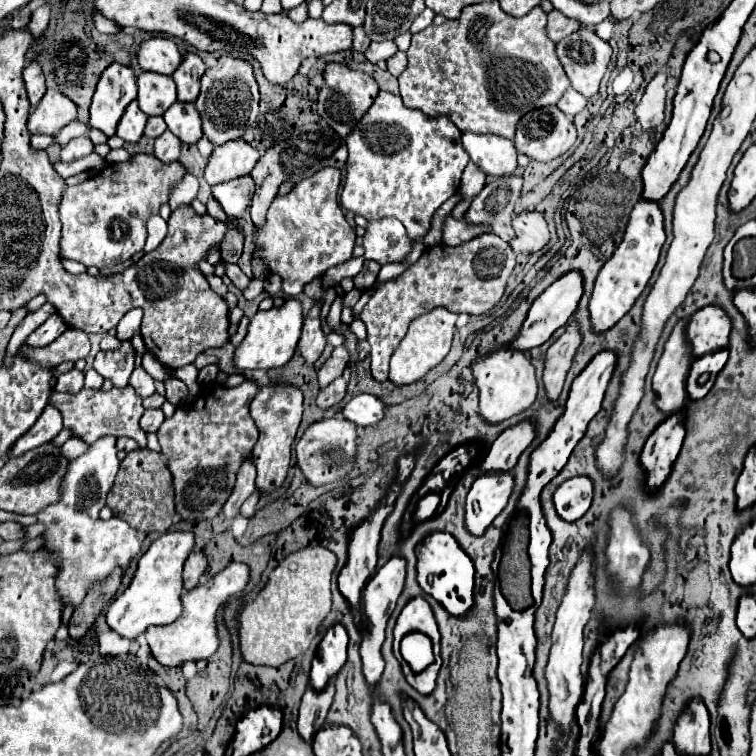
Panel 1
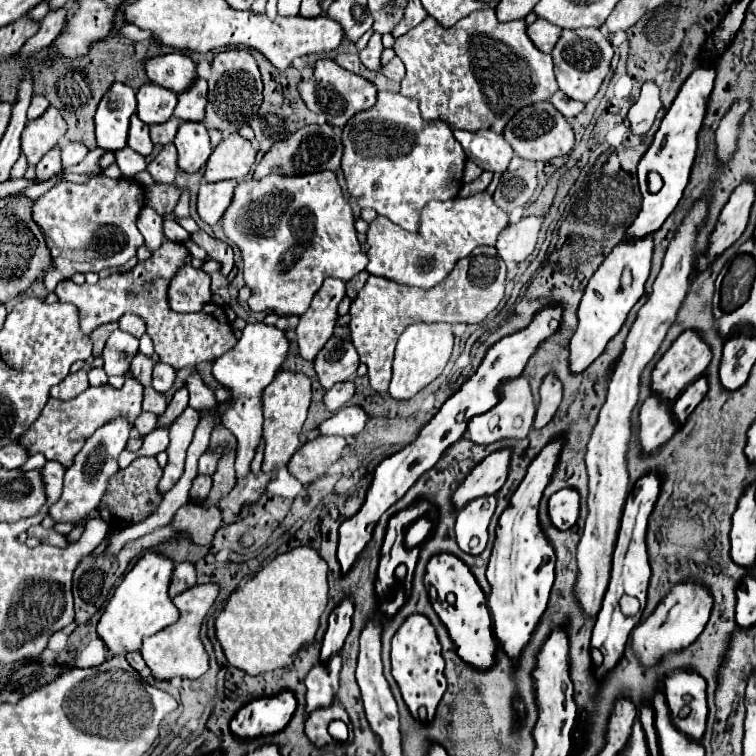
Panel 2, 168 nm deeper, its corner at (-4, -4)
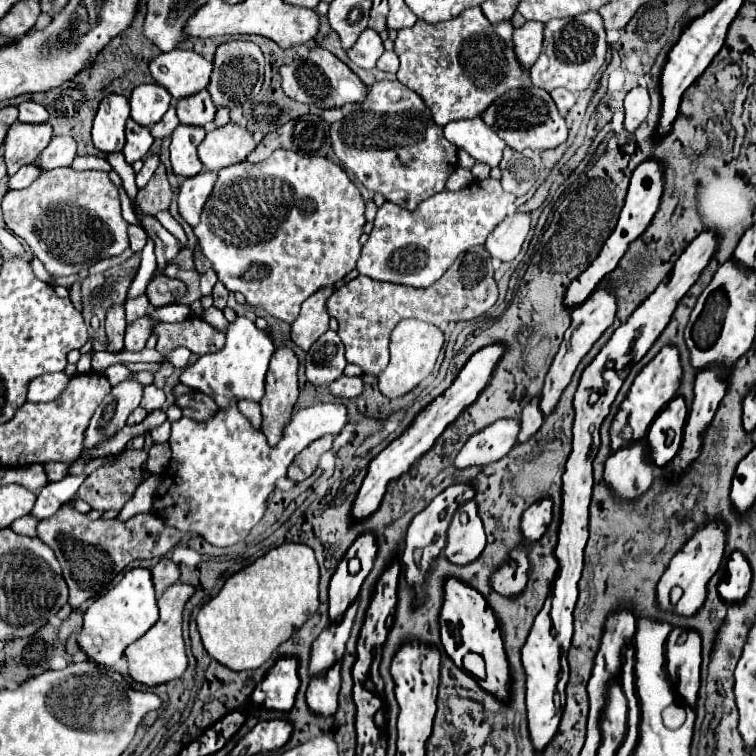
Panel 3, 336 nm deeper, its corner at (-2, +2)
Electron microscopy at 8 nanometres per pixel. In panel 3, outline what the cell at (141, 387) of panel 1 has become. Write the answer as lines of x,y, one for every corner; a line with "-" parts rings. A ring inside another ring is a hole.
142,317
138,319
138,323
130,323
128,329
126,329
126,337
124,337
124,343
126,343
126,351
142,351
146,347
146,341
152,333
152,327
156,323
152,323
148,317

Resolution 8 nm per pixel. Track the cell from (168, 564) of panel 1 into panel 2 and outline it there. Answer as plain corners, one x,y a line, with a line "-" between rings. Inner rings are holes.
148,551
138,559
132,571
126,573
122,583
116,587
112,599
108,601
96,627
98,637
104,641
110,655
124,655
130,651
138,651
144,637
158,633
160,629
172,625
178,619
178,611
172,599
168,597
172,569
174,563
170,559

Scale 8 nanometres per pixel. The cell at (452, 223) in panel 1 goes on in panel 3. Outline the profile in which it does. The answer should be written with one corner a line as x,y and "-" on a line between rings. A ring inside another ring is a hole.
486,179
474,181
462,191
442,191
420,203
416,211
406,211
390,201
386,201
374,219
374,229
362,247
358,259
360,275
372,277
376,281
402,283
410,287
430,287
434,285
454,259
474,247
482,245
488,233
508,215
508,207
514,203
514,195
500,187
500,181
-
402,249
402,255
394,255

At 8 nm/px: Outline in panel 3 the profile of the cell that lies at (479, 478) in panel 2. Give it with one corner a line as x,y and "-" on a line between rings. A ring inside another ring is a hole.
458,483
458,485
450,485
446,487
424,511
420,511
410,527
408,527
408,535
404,541
404,551
402,551
402,563
404,563
404,575
406,581
416,589
418,595
418,603
422,603
422,585
424,585
424,575
432,563
432,559
438,557
438,553
446,547
446,531
448,525
452,521
454,511
458,511
458,507
470,499
474,499
476,491
472,483

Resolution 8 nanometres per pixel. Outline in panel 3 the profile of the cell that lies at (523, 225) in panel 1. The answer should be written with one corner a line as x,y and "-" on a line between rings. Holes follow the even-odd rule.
514,213
508,215
494,233
486,239
486,249
492,257
500,261
514,261
516,255
522,249
522,243
526,241
526,235
530,231
530,215
528,213

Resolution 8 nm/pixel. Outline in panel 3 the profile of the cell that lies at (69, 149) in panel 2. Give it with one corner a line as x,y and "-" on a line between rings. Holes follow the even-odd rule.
52,137
50,145
40,153
38,165
42,169
70,167
76,157
76,139
74,137

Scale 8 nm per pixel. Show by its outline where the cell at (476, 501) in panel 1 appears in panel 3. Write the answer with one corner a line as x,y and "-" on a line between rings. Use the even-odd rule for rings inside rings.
470,499
452,517
444,553
452,563
464,565
478,559
484,547
486,547
486,535
482,519
478,515
478,503

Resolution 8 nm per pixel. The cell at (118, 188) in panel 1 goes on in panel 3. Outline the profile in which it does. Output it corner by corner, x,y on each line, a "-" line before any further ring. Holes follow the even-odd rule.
72,167
52,169
42,173
30,187
8,191
2,197
2,213
10,231
20,235
34,255
44,263
46,271
54,277
76,275
84,267
92,267
94,263
120,255
130,247
128,243
128,223
122,219
118,187
110,181
104,171
74,171

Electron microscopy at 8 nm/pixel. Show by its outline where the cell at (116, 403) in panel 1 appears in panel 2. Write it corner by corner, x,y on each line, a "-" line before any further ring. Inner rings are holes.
126,379
124,387
114,389
112,385
100,385
100,387
88,387
84,393
80,393
76,399
70,401
58,401
48,399
48,405
44,405
44,413
32,423
32,429
20,437
20,445
26,449
28,455
42,453
48,461
58,461
66,469
72,465
76,453
82,449
84,441
106,421
124,415
134,423
134,419
142,413
142,385
136,379

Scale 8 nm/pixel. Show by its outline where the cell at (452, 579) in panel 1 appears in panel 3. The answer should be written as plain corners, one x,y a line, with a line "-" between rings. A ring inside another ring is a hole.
448,577
444,579
442,585
442,607
440,607
440,637
444,651
450,655
450,659
462,667
462,657
466,653
478,653
486,661
486,679
480,681
482,689
498,695
498,699
506,699
506,687
510,683
508,675
508,659
504,653
502,645
502,635
500,635
500,623
488,605
488,601
478,595
478,591
464,583
458,577

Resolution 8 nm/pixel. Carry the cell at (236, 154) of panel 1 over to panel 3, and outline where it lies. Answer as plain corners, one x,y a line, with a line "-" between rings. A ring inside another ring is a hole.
236,123
212,129
198,147
198,157
206,171
220,171
224,167
242,163
256,147
252,133

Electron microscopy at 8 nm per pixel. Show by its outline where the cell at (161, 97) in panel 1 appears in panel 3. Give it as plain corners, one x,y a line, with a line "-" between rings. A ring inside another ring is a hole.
148,83
148,85
138,85
132,95
130,95
130,107
132,107
132,119
142,125
150,127
158,123
166,109
170,107
172,95
158,83

